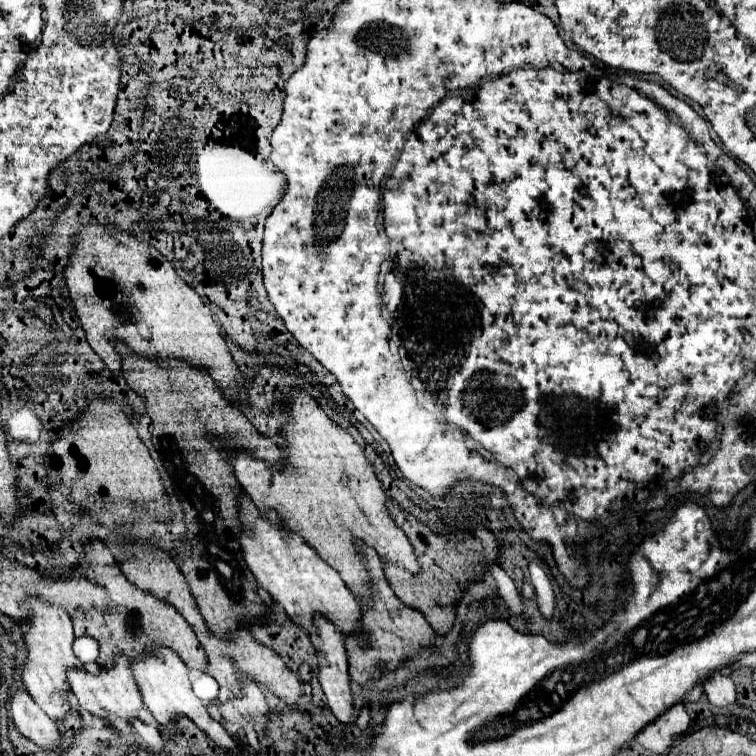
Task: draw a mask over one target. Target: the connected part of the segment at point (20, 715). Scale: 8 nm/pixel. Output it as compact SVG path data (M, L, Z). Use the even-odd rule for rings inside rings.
M16 692L10 700L10 712L16 728L42 750L56 750L62 746L62 734L58 726L48 720L46 712L28 696L28 692Z

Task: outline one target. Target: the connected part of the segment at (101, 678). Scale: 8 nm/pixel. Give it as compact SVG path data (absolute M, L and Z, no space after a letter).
M116 656L116 668L100 668L98 674L86 670L70 670L68 680L80 702L80 708L86 710L88 714L98 716L104 722L110 722L110 718L118 718L126 724L140 720L140 710L144 708L142 694L130 670L130 662L124 660L124 656Z

